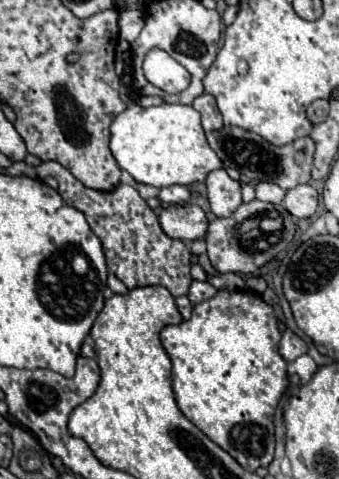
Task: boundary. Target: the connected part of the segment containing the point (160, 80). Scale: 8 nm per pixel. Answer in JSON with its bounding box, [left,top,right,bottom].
[144,48,190,94]

